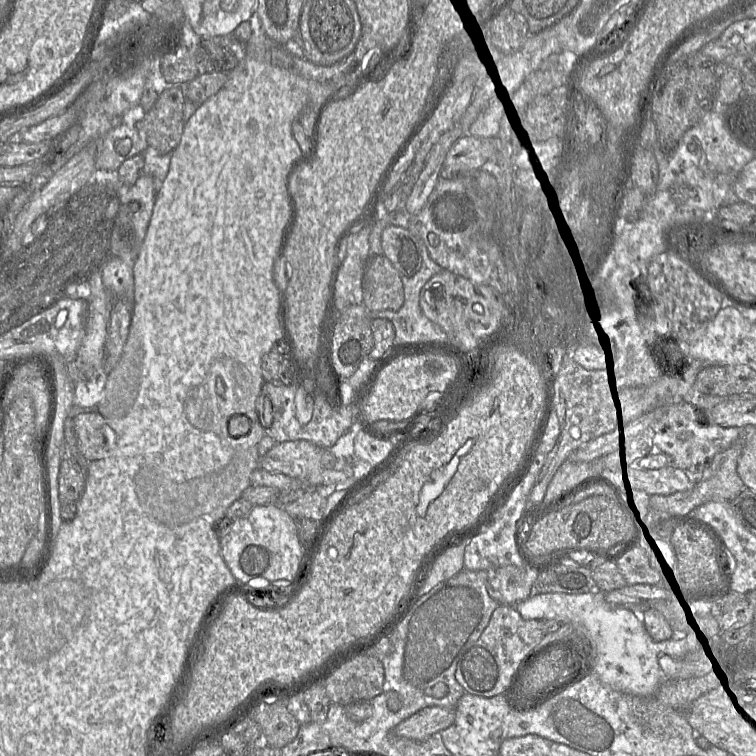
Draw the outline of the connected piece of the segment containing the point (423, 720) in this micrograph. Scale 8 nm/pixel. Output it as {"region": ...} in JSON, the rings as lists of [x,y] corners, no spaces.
{"region":[[[430,706],[402,721],[394,728],[394,733],[399,737],[424,741],[451,726],[454,720],[455,708]]]}

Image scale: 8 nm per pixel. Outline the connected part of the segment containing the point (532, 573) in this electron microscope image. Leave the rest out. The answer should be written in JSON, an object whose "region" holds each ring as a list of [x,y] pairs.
{"region":[[[503,566],[486,571],[491,596],[505,606],[514,606],[531,596],[538,571],[526,566]]]}

